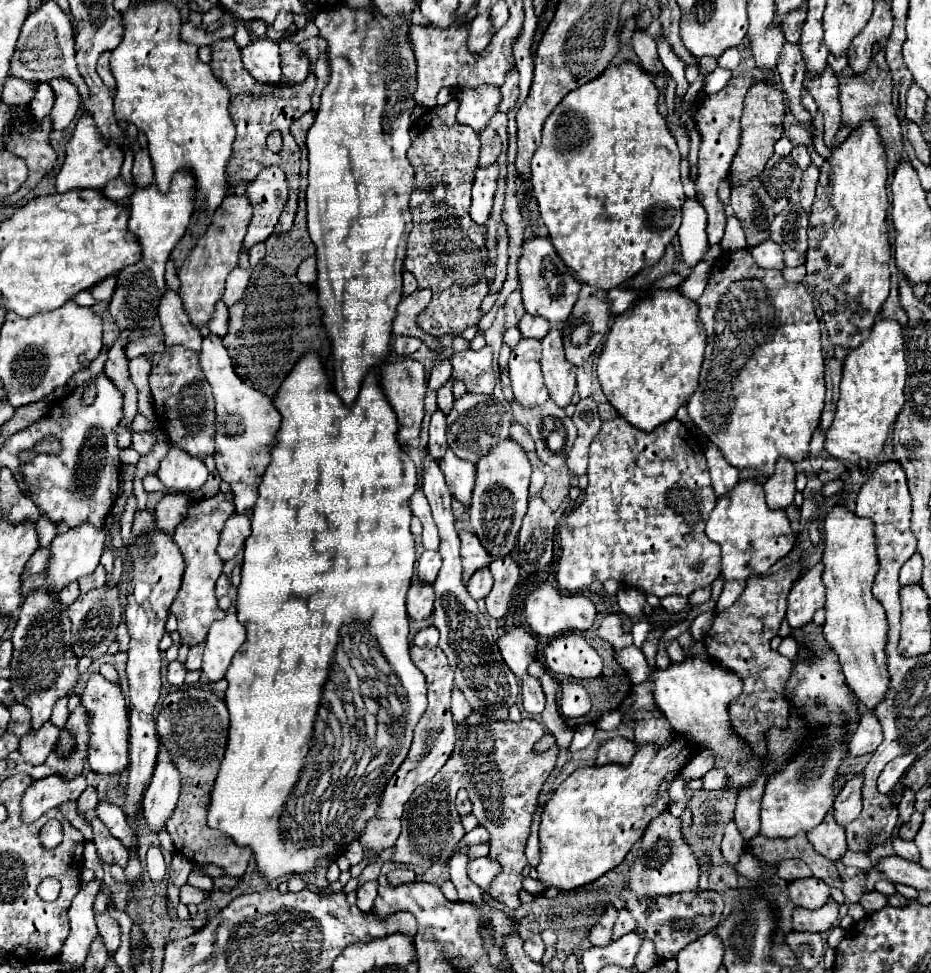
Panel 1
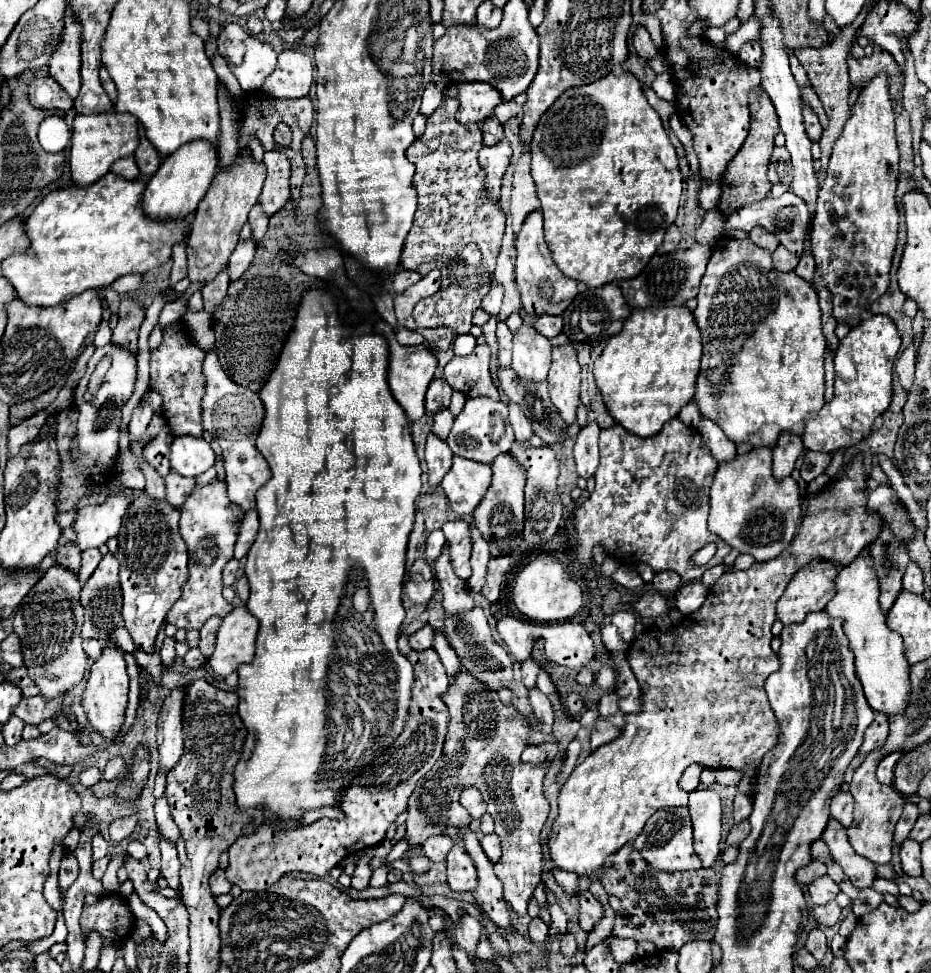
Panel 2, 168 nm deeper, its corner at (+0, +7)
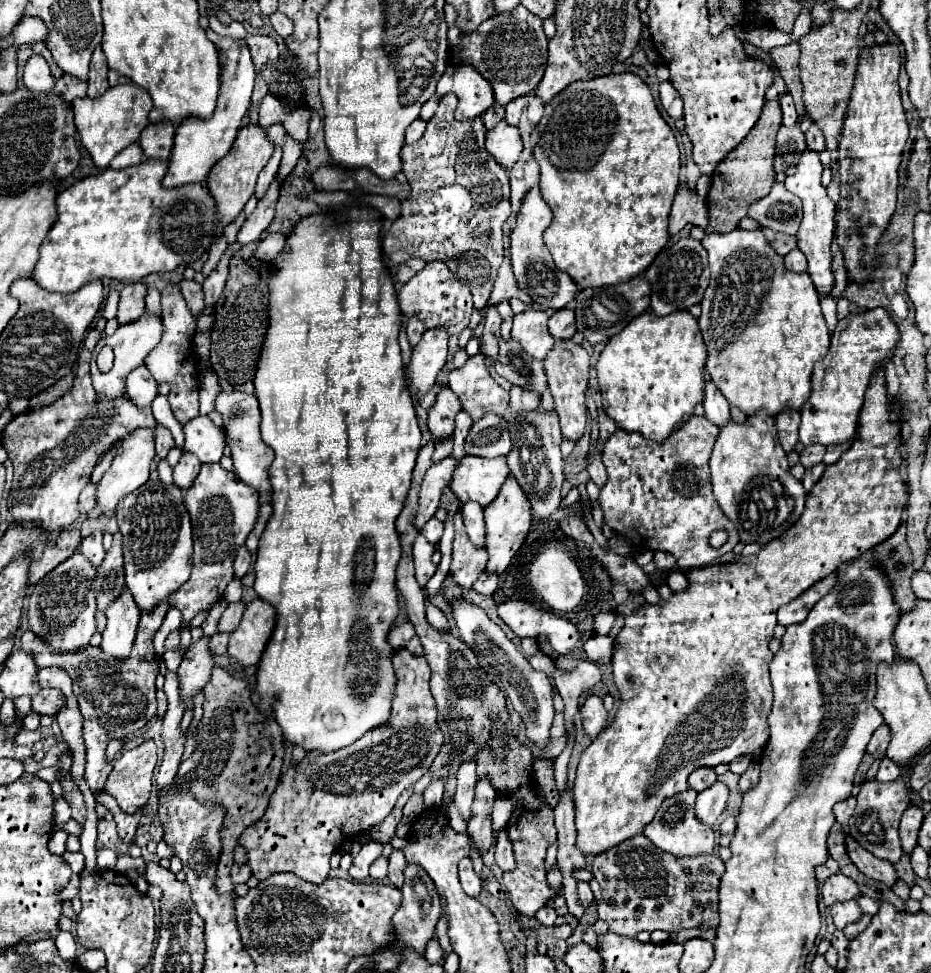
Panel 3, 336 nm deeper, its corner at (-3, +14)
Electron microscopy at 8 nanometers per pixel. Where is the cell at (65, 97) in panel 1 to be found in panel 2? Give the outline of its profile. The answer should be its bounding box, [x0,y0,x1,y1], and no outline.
[50,5,82,99]

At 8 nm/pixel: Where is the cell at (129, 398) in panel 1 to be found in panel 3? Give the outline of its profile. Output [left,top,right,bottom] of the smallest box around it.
[117,282,147,324]

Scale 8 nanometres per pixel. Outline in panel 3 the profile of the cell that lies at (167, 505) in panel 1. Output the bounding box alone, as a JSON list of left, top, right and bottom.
[173,454,201,490]

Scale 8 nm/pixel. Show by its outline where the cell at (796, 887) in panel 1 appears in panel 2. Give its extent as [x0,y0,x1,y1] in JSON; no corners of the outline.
[806,875,840,905]

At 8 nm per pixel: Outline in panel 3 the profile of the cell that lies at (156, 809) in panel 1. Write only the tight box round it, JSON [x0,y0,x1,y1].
[177,638,213,712]

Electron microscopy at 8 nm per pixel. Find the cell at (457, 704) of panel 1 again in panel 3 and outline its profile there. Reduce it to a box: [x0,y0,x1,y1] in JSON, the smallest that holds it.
[425,600,449,632]

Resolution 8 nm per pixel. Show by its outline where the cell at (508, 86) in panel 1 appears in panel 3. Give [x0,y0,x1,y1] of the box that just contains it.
[505,96,527,126]

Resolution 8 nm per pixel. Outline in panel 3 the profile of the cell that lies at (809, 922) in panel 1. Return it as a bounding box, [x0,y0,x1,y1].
[831,900,861,930]

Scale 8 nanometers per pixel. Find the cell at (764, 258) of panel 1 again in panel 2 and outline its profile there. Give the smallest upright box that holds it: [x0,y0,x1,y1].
[772,245,800,273]

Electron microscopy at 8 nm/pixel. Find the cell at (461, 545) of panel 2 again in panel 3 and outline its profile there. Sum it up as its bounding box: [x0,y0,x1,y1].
[453,512,487,588]

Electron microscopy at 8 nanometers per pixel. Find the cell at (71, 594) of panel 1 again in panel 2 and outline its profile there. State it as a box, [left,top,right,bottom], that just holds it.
[56,543,80,573]

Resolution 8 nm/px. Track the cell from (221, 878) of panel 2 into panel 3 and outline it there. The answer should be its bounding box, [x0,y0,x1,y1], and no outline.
[231,864,251,884]

